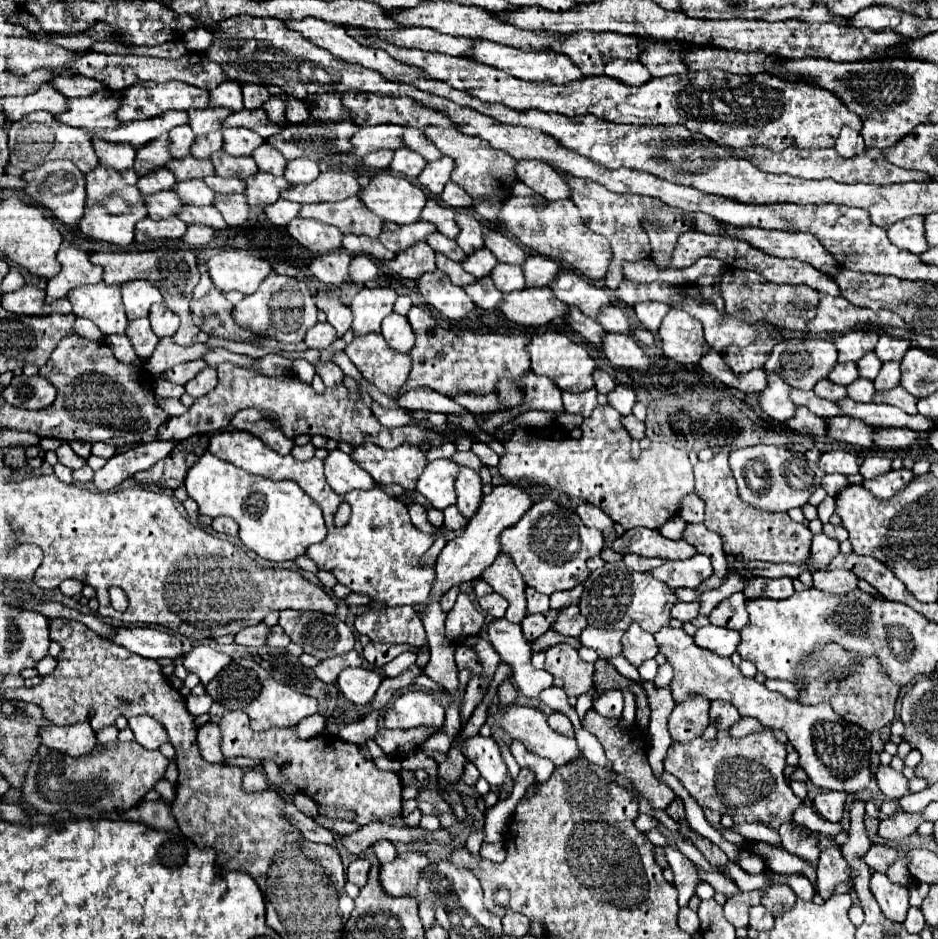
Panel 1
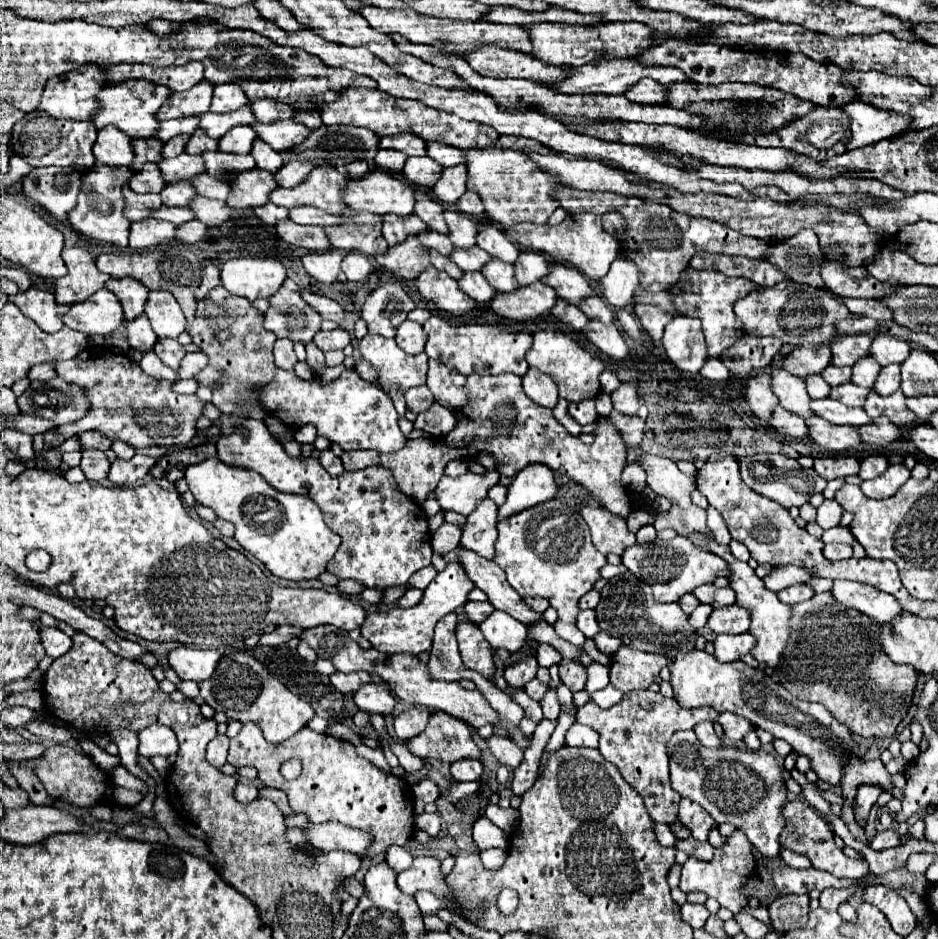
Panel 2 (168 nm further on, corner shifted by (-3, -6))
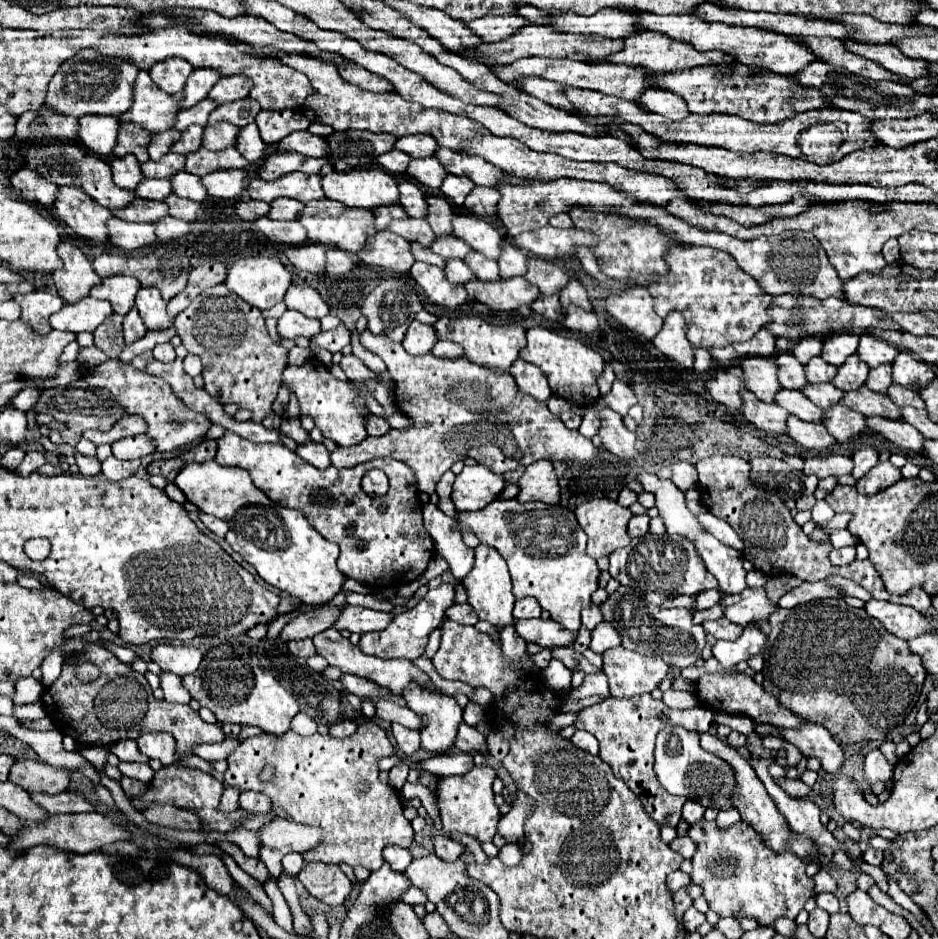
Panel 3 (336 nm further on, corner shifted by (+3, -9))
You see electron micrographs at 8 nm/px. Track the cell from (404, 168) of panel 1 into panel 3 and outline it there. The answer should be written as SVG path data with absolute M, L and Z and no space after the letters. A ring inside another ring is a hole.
M427 157L427 159L413 159L407 169L407 175L429 189L439 189L443 179L447 177L447 171L437 157Z

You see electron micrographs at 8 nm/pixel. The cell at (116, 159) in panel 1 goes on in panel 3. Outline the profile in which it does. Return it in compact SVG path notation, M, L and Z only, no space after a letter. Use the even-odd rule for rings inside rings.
M111 115L79 117L79 139L95 155L109 157L117 141L119 121Z

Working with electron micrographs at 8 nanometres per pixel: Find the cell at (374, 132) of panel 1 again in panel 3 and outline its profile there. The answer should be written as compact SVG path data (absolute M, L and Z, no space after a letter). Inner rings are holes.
M411 135L411 137L399 137L395 149L417 159L417 157L433 157L439 145L431 135Z

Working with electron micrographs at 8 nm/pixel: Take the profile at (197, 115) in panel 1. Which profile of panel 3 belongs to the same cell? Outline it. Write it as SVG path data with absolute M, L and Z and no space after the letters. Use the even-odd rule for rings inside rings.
M251 97L231 101L231 103L223 103L211 113L209 125L217 123L217 121L227 121L227 123L233 123L237 127L245 127L245 125L255 121L259 111L261 111L259 103L255 99L251 99Z

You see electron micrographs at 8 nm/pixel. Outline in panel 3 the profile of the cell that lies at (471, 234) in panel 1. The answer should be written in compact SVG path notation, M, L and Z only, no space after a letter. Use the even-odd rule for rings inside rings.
M427 197L427 221L433 229L435 235L445 235L445 233L453 233L451 229L451 217L453 217L453 209L451 203L445 197Z

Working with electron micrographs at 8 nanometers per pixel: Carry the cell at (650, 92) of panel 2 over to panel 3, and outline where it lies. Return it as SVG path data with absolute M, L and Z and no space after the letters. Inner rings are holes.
M647 89L647 93L643 93L641 97L643 105L647 105L649 111L659 113L671 121L679 121L685 119L689 115L687 103L683 101L683 97L665 91L665 89Z

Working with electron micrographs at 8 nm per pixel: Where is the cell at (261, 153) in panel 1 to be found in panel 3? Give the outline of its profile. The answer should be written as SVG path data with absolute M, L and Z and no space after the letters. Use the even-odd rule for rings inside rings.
M255 123L243 127L237 135L235 149L249 161L249 163L259 163L265 157L265 143L259 135L259 129Z

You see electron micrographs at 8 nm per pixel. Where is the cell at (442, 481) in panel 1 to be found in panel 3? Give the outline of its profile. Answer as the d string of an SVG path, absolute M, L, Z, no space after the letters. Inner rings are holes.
M477 463L473 467L465 467L457 475L451 499L457 511L479 511L487 507L487 503L495 501L505 487L507 483L503 475L491 473L489 467Z

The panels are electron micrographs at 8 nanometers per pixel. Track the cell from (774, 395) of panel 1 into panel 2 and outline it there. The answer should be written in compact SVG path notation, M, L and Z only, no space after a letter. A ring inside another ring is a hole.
M757 374L753 376L745 386L745 398L749 402L749 408L755 416L763 418L765 422L771 420L773 408L777 406L777 396L771 388L771 376L769 374Z

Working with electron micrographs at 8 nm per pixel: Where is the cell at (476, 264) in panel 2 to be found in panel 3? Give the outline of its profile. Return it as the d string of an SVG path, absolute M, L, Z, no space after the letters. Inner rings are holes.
M453 235L451 237L437 237L437 241L431 245L431 249L437 255L441 255L443 259L451 259L451 257L463 259L471 251L471 247L463 239L453 237Z

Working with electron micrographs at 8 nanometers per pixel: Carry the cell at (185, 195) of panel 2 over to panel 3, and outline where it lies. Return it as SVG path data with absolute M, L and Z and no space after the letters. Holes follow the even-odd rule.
M143 179L135 193L143 199L153 199L153 201L163 201L165 195L173 193L171 185L169 185L169 179Z

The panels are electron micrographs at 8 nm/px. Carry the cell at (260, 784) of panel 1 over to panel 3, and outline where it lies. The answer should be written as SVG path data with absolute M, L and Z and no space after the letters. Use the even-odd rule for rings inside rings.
M225 787L221 803L219 803L219 809L225 811L225 813L231 813L231 811L239 809L239 793L241 791L235 789L235 787Z

